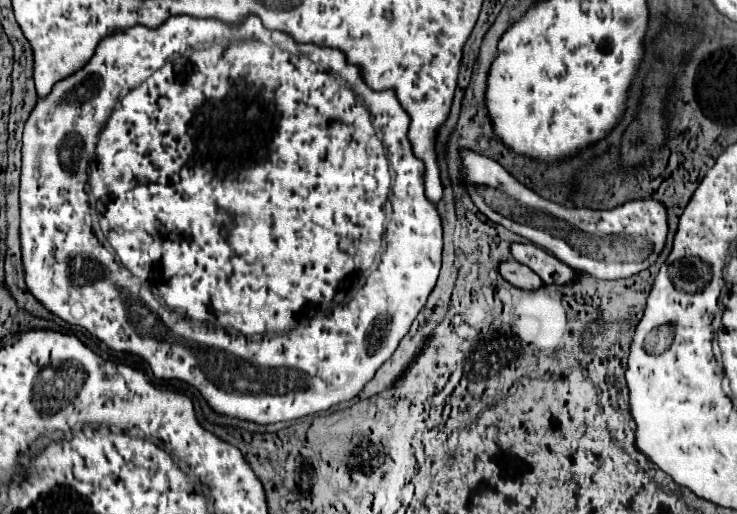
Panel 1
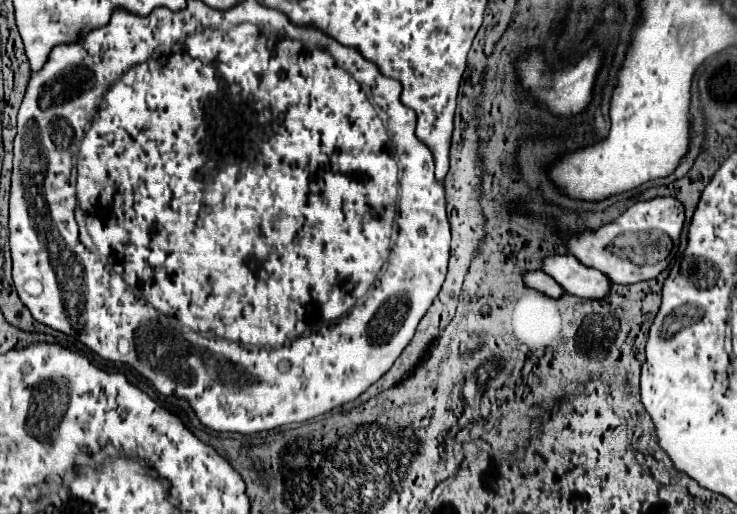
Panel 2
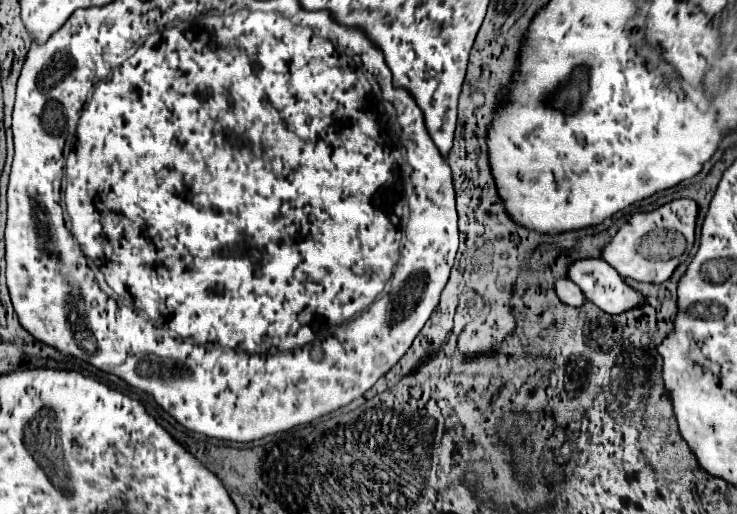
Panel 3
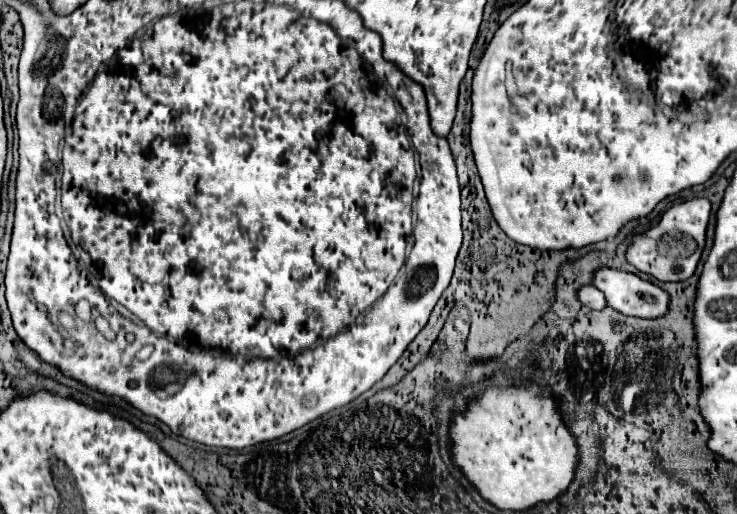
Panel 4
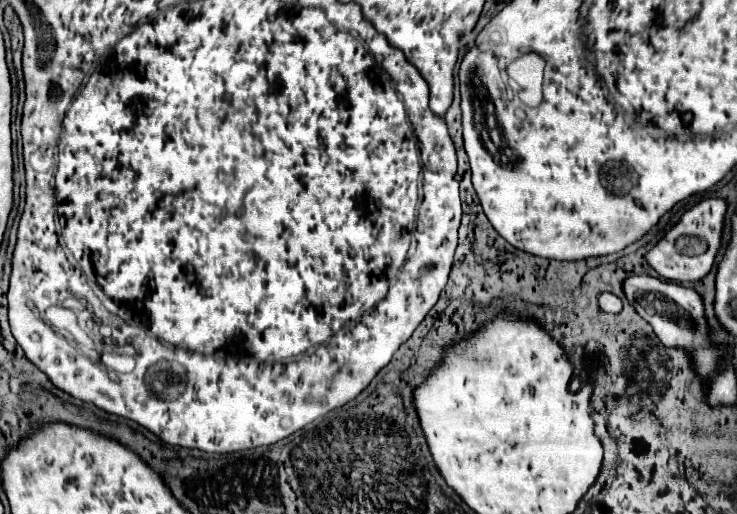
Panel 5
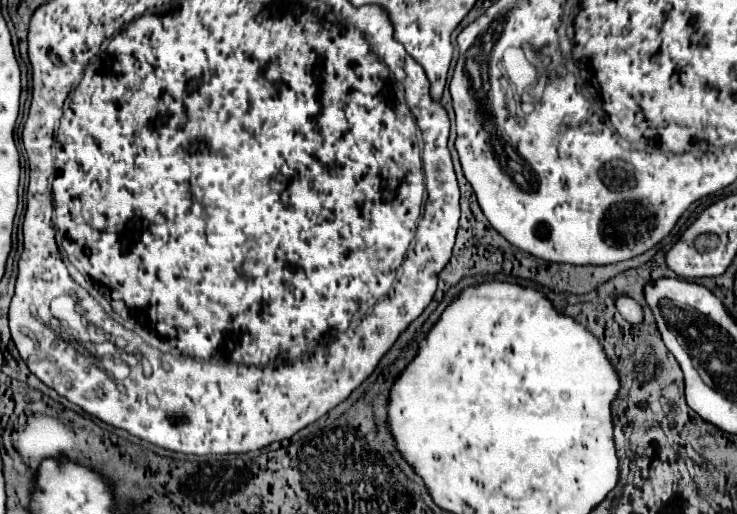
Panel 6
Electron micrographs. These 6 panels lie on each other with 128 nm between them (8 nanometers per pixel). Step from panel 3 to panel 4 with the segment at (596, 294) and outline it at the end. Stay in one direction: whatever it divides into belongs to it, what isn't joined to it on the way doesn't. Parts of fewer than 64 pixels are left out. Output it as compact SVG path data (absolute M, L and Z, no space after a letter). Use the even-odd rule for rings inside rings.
M600 268L592 276L592 286L604 292L608 306L624 316L658 318L666 314L668 294L652 282L640 280L636 274Z

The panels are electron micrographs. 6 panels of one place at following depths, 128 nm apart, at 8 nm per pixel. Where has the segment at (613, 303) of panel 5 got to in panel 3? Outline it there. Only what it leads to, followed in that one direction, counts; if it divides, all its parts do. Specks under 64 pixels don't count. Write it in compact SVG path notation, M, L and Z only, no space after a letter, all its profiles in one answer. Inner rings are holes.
M566 278L556 280L556 282L554 282L554 290L556 290L558 298L560 298L564 304L570 304L570 306L582 306L584 300L586 300L584 294L582 294L582 290L580 290L574 282L570 282L570 280L566 280Z

